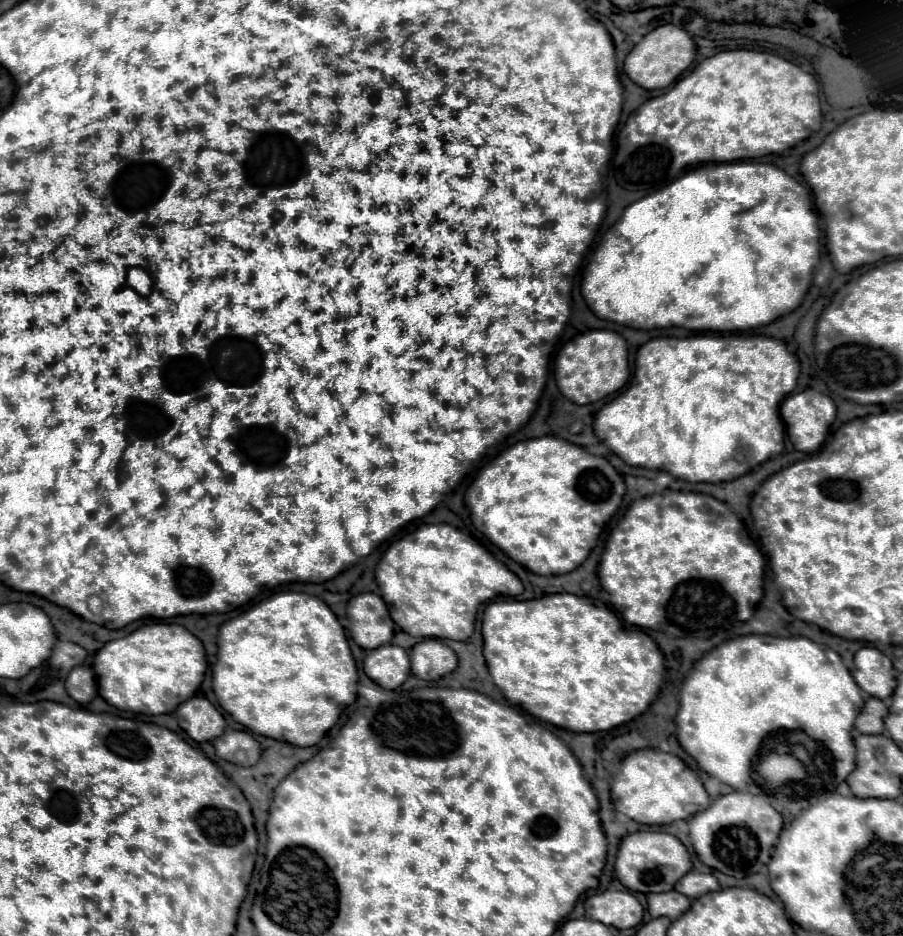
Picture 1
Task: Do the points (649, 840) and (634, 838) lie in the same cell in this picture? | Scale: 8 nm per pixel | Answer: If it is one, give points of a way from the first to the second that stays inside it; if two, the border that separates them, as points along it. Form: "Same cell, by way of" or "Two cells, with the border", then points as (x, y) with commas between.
Same cell, by way of (642, 839)

